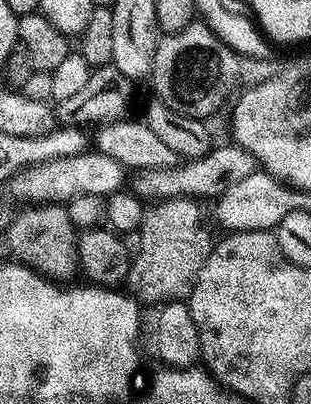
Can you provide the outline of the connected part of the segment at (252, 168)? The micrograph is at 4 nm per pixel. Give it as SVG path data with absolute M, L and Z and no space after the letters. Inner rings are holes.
M238 144L219 147L216 145L204 156L184 162L174 165L172 168L164 168L161 170L161 176L159 176L159 171L144 171L141 180L142 189L139 190L140 195L147 200L148 198L151 198L150 200L177 199L178 196L191 198L191 190L193 190L193 198L209 196L216 199L231 186L258 171L259 168L258 157L248 148ZM175 171L177 174L175 174Z

